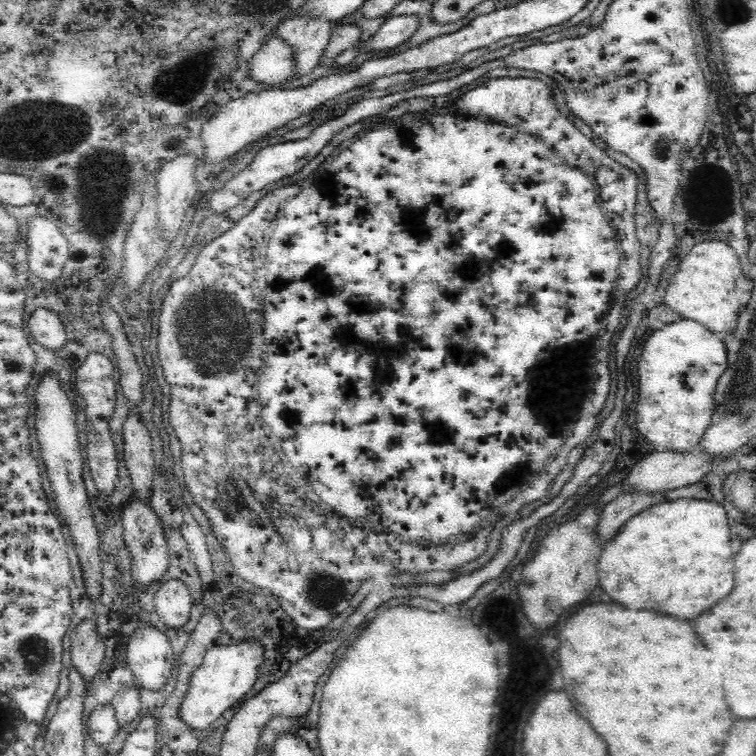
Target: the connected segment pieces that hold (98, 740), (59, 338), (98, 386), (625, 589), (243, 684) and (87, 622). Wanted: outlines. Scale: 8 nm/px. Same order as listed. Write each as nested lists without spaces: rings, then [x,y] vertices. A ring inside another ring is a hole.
[[[111,703],[96,706],[90,716],[86,726],[86,733],[98,746],[105,746],[112,741],[118,733],[118,721],[114,715],[114,707]]]
[[[32,310],[26,322],[28,334],[46,350],[60,350],[66,346],[66,333],[60,318],[50,310]]]
[[[90,352],[85,361],[76,370],[76,387],[82,394],[85,408],[85,430],[87,436],[87,462],[90,465],[92,479],[96,488],[103,494],[110,495],[114,492],[118,478],[118,466],[114,441],[110,436],[109,422],[113,415],[116,402],[116,389],[118,382],[113,377],[117,371],[116,363],[109,356],[100,352]]]
[[[692,498],[657,501],[624,522],[614,540],[603,544],[597,572],[602,590],[612,598],[612,604],[620,608],[644,612],[644,616],[672,616],[672,620],[700,616],[726,598],[734,584],[734,554],[724,507]]]
[[[214,644],[210,647],[200,666],[192,671],[186,696],[179,708],[179,718],[185,726],[196,733],[210,730],[214,720],[222,716],[234,702],[240,701],[248,690],[252,690],[258,678],[256,660],[260,660],[260,648],[256,648],[256,644]]]
[[[83,619],[68,634],[72,665],[78,669],[84,681],[98,674],[105,657],[105,646],[92,619]]]

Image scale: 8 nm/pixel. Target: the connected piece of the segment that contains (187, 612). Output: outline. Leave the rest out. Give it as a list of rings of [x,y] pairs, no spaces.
[[[178,579],[163,580],[154,596],[154,606],[167,627],[179,629],[191,615],[192,598]]]

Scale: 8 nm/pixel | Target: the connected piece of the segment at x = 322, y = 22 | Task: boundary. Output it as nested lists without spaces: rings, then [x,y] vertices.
[[[286,17],[279,24],[278,36],[284,43],[291,44],[296,72],[290,76],[306,76],[319,65],[319,59],[328,47],[332,30],[338,26],[336,22],[324,17]]]

